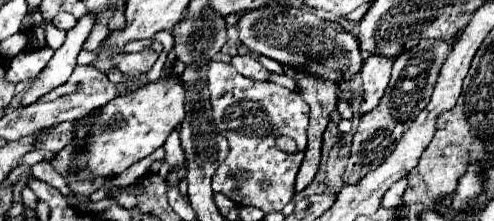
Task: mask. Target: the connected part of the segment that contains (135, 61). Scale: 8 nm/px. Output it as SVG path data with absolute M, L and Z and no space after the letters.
M153 42L151 46L143 48L141 52L135 52L135 54L119 54L119 58L115 58L115 64L117 68L123 72L123 74L131 74L131 76L139 76L143 72L149 72L151 70L151 62L149 58L155 58L157 54L161 52L161 46L157 42Z

